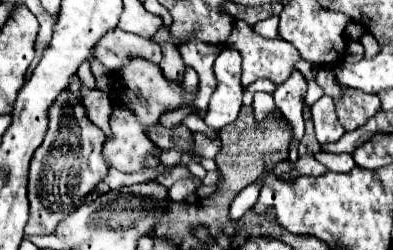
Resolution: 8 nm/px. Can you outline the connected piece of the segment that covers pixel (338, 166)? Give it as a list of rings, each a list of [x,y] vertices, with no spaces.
[[[317,152],[313,154],[317,162],[321,162],[327,170],[331,172],[349,172],[355,168],[355,162],[349,154],[327,154],[327,152]]]

